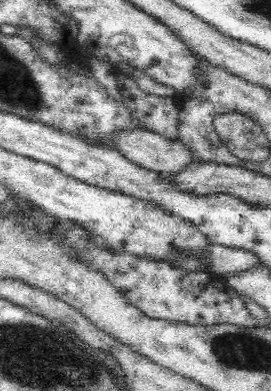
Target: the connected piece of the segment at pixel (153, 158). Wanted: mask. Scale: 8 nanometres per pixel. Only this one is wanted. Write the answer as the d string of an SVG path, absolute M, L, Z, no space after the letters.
M147 129L121 131L110 140L109 147L118 150L127 160L165 177L181 172L197 160L181 141Z

